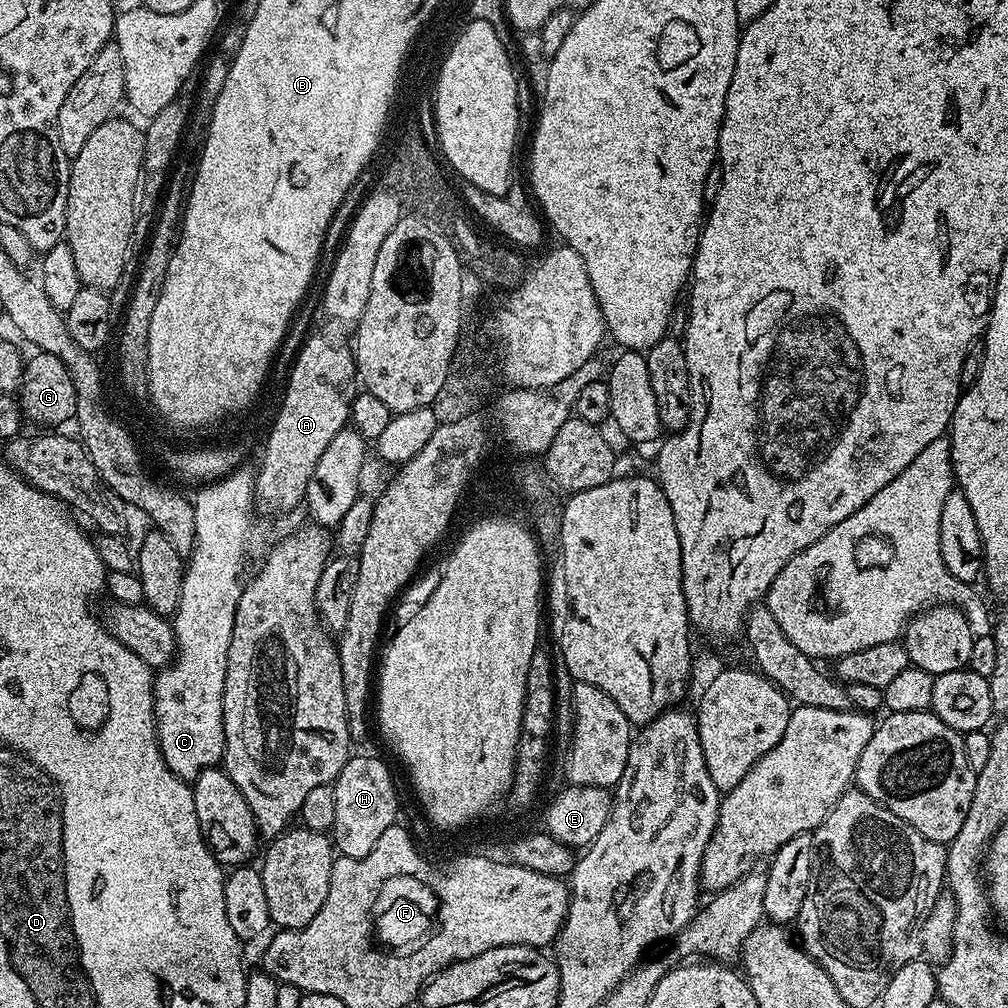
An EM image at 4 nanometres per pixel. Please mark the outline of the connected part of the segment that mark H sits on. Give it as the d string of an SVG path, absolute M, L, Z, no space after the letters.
M379 755L372 758L352 756L342 766L334 781L334 826L330 839L341 856L357 860L366 858L378 843L378 838L391 824L397 823L396 784L392 772Z

